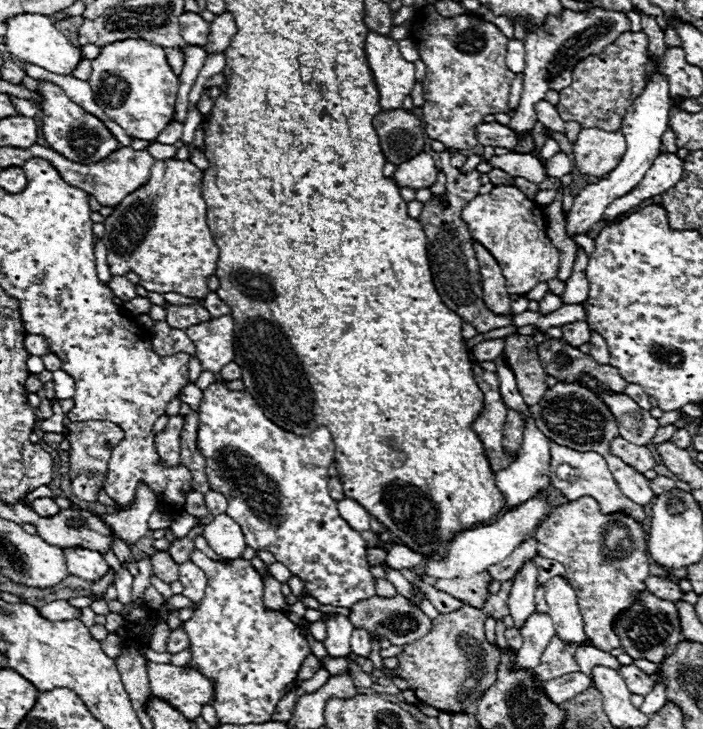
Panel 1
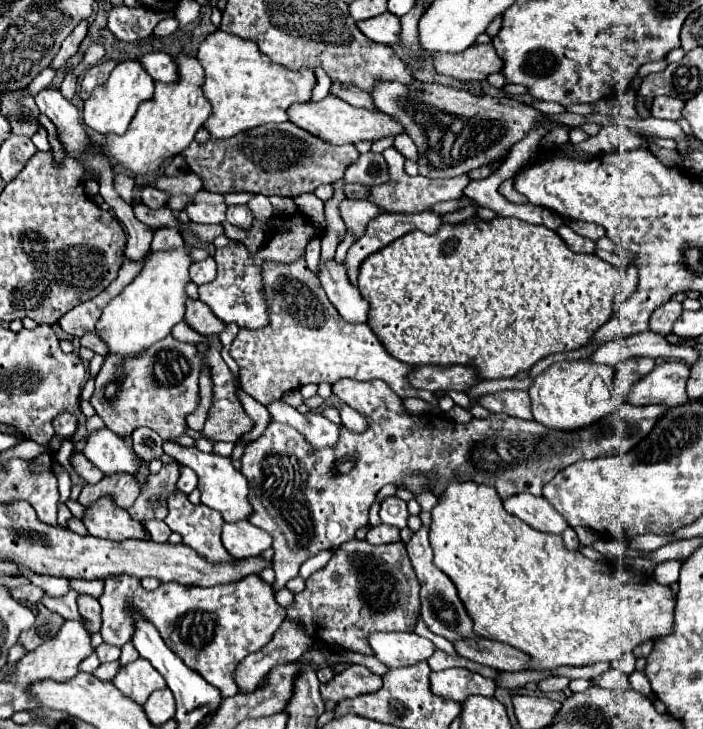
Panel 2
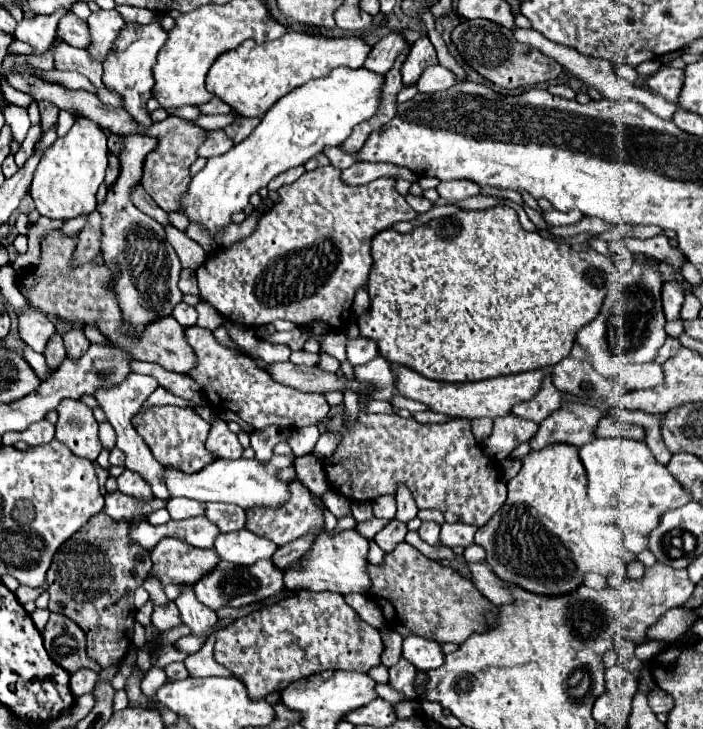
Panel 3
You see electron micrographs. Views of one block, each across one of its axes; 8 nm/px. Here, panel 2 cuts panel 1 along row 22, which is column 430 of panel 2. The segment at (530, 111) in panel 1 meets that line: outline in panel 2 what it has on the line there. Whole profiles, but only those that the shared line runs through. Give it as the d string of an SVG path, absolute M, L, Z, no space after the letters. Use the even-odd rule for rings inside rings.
M422 526L418 532L414 532L412 540L406 544L406 550L408 550L408 558L414 566L414 572L416 572L416 578L420 582L420 604L422 604L422 620L424 624L434 632L434 634L440 634L444 636L446 640L454 642L458 640L460 636L464 638L478 638L472 630L472 620L470 616L466 614L458 594L456 594L456 588L452 584L452 580L434 566L432 562L432 548L430 548L430 542L428 542L428 528Z

